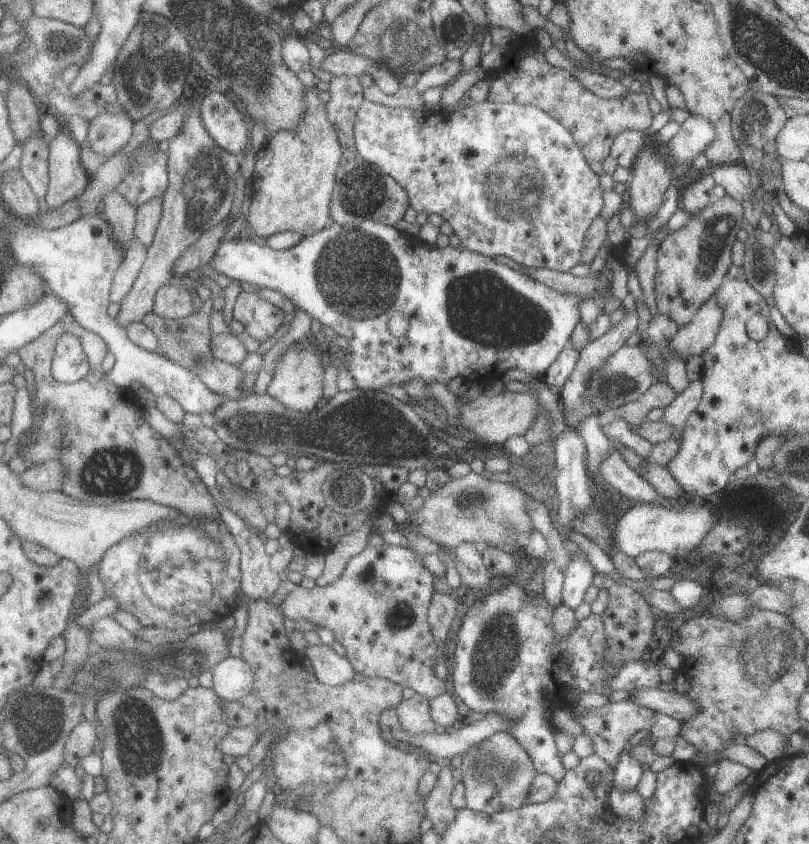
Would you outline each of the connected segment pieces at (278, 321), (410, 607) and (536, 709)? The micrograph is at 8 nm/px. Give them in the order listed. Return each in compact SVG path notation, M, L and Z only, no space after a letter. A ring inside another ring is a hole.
M241 292L233 312L234 318L245 325L246 331L264 343L274 337L283 324L286 312L262 300L258 294Z
M368 546L346 562L338 580L331 584L310 590L296 585L282 605L282 615L303 618L316 629L331 631L335 641L346 648L345 657L354 672L390 680L433 699L446 692L446 684L432 669L438 653L428 618L434 576L424 561L424 555L401 546Z
M510 582L470 606L458 630L456 648L450 655L454 658L452 683L456 696L472 711L487 714L494 710L502 716L508 714L514 722L509 732L522 744L536 774L548 774L560 782L567 771L562 762L563 754L556 746L555 734L546 722L546 706L556 708L558 702L562 702L558 696L558 677L554 682L552 669L562 668L564 692L575 687L602 695L608 686L616 691L656 687L662 684L662 665L649 662L648 657L643 656L616 670L616 666L608 666L604 658L606 634L602 616L593 613L586 616L576 622L570 634L556 640L552 626L554 611L542 594L530 594L522 586Z

